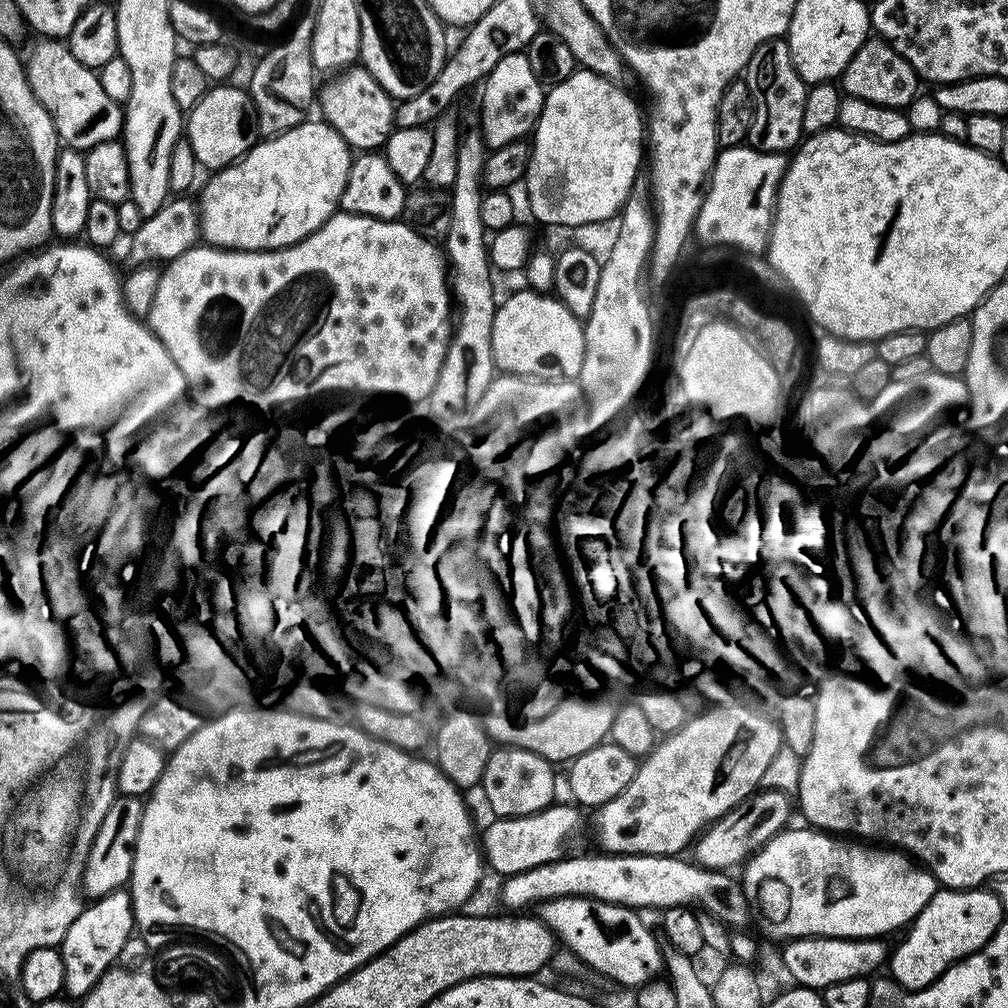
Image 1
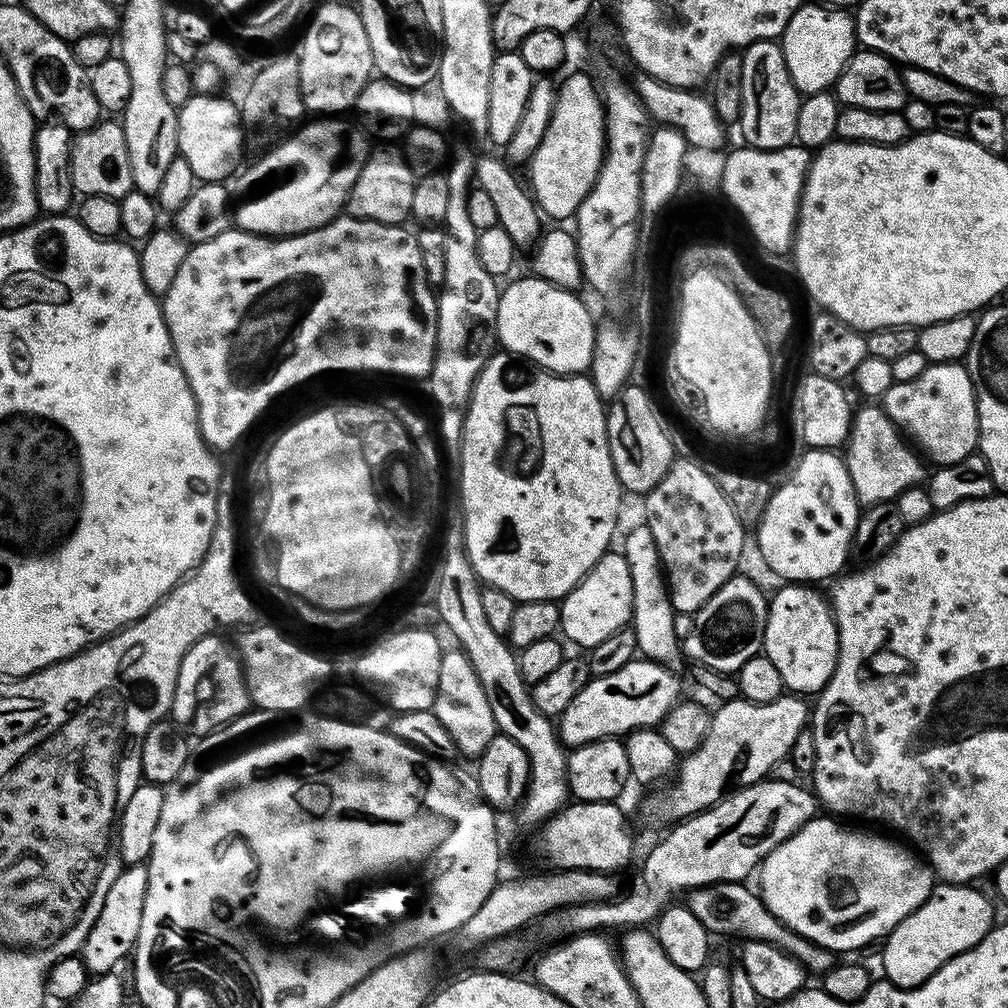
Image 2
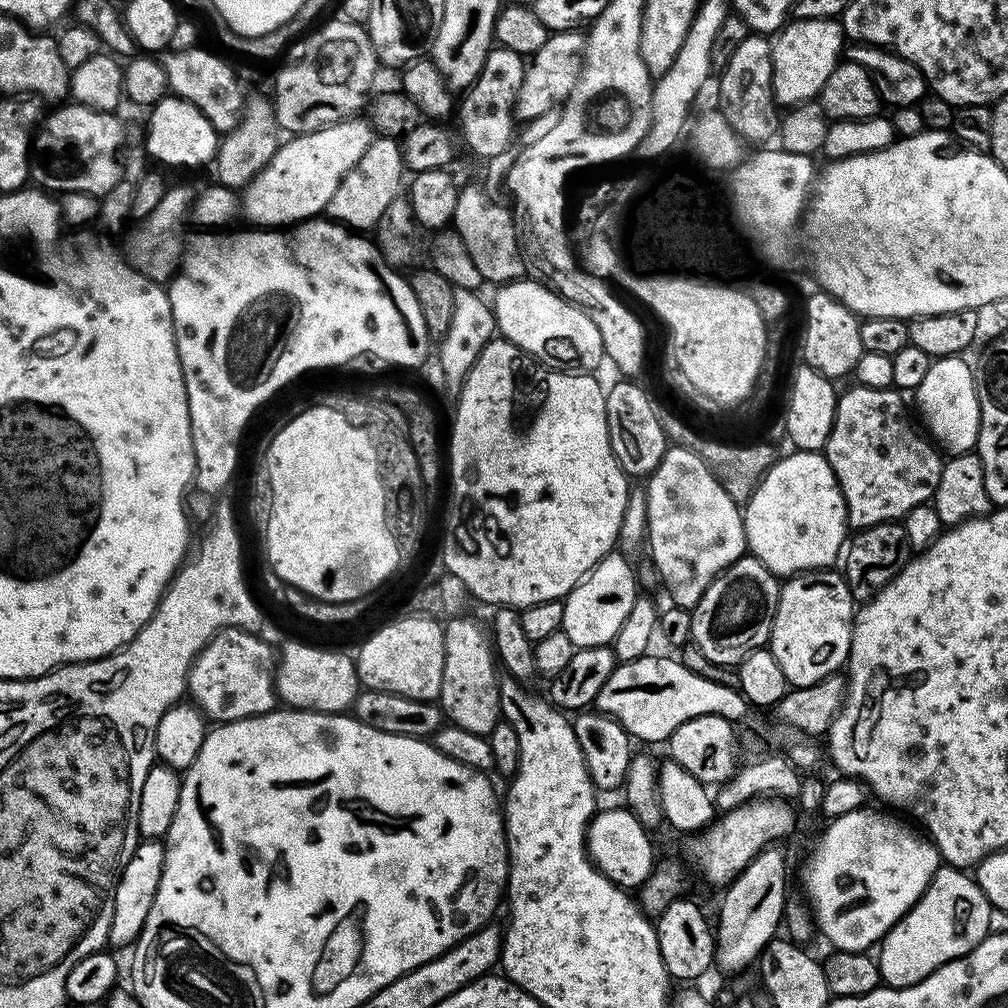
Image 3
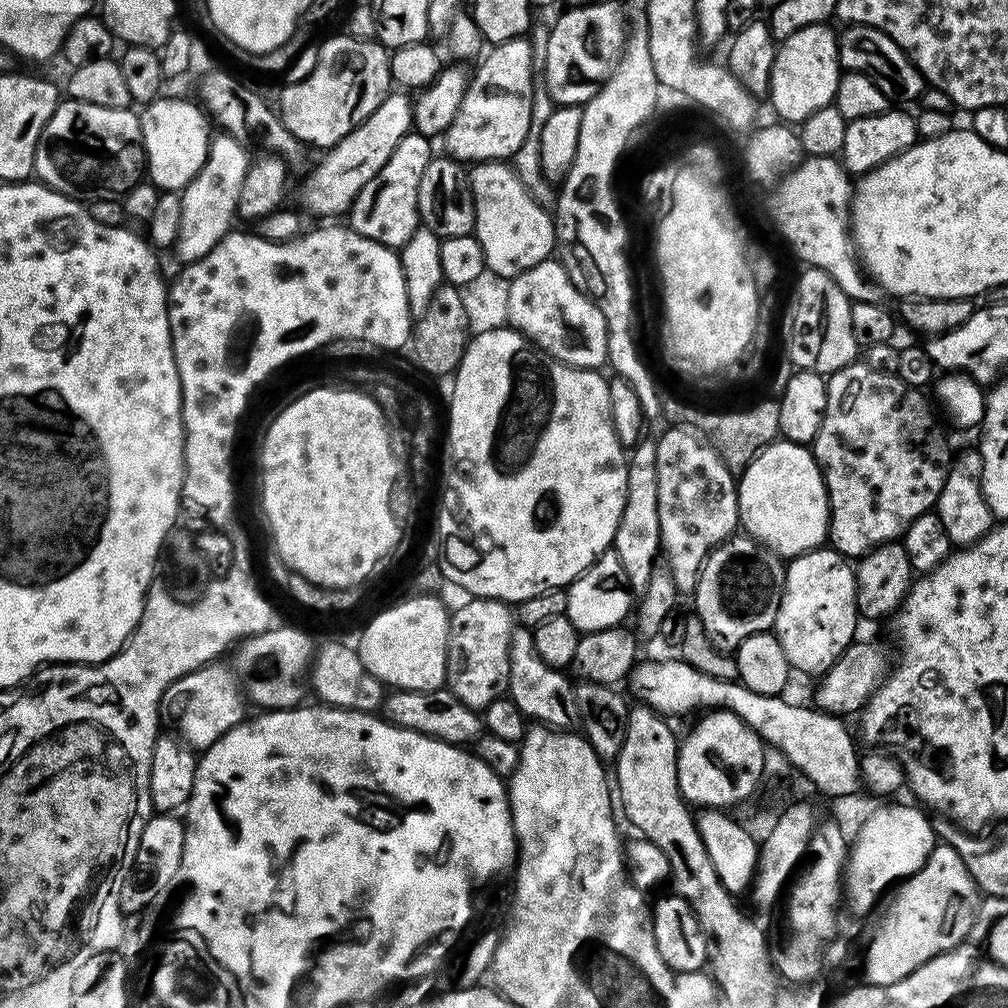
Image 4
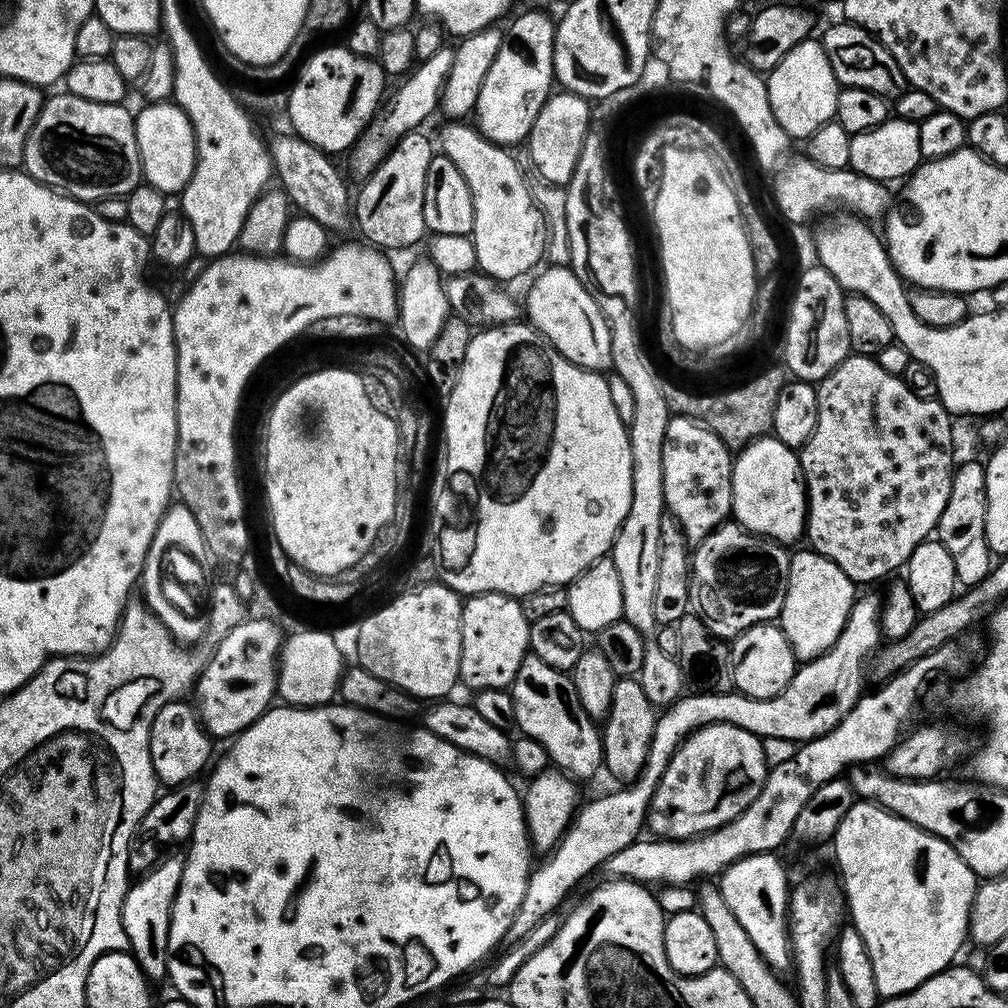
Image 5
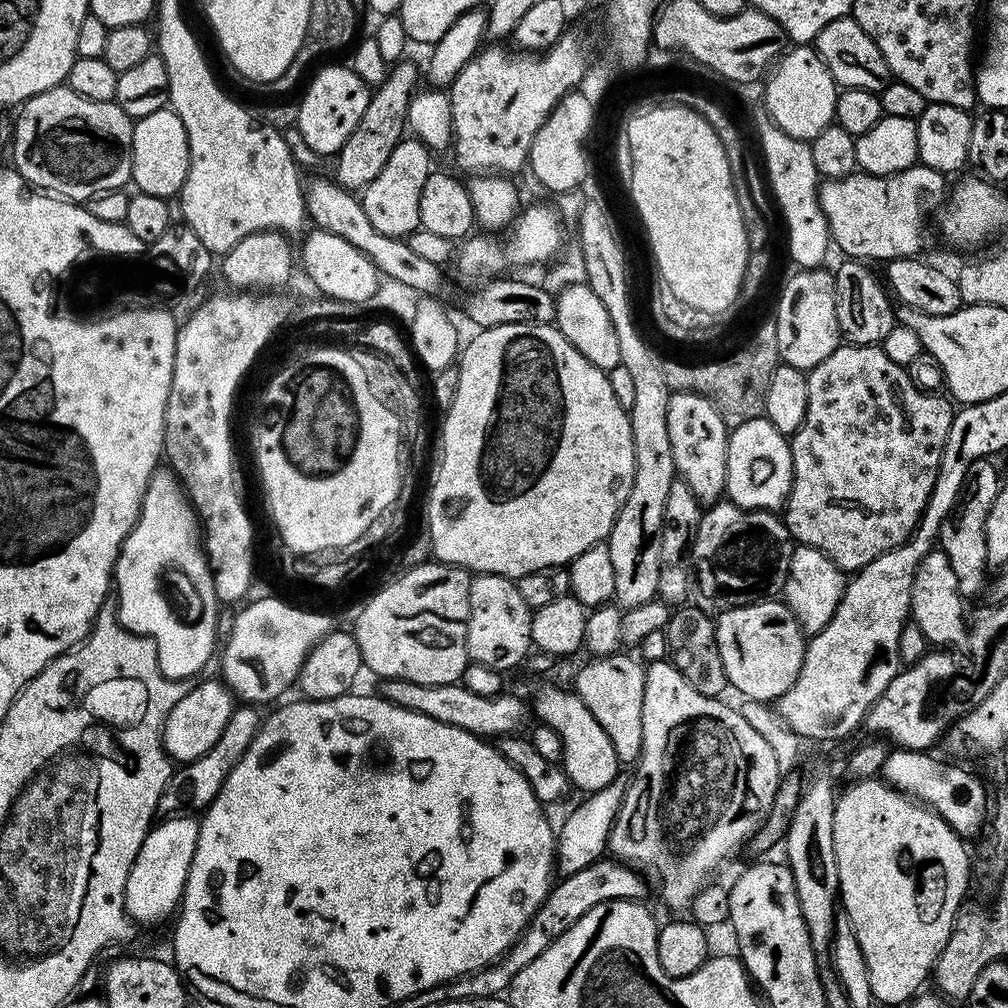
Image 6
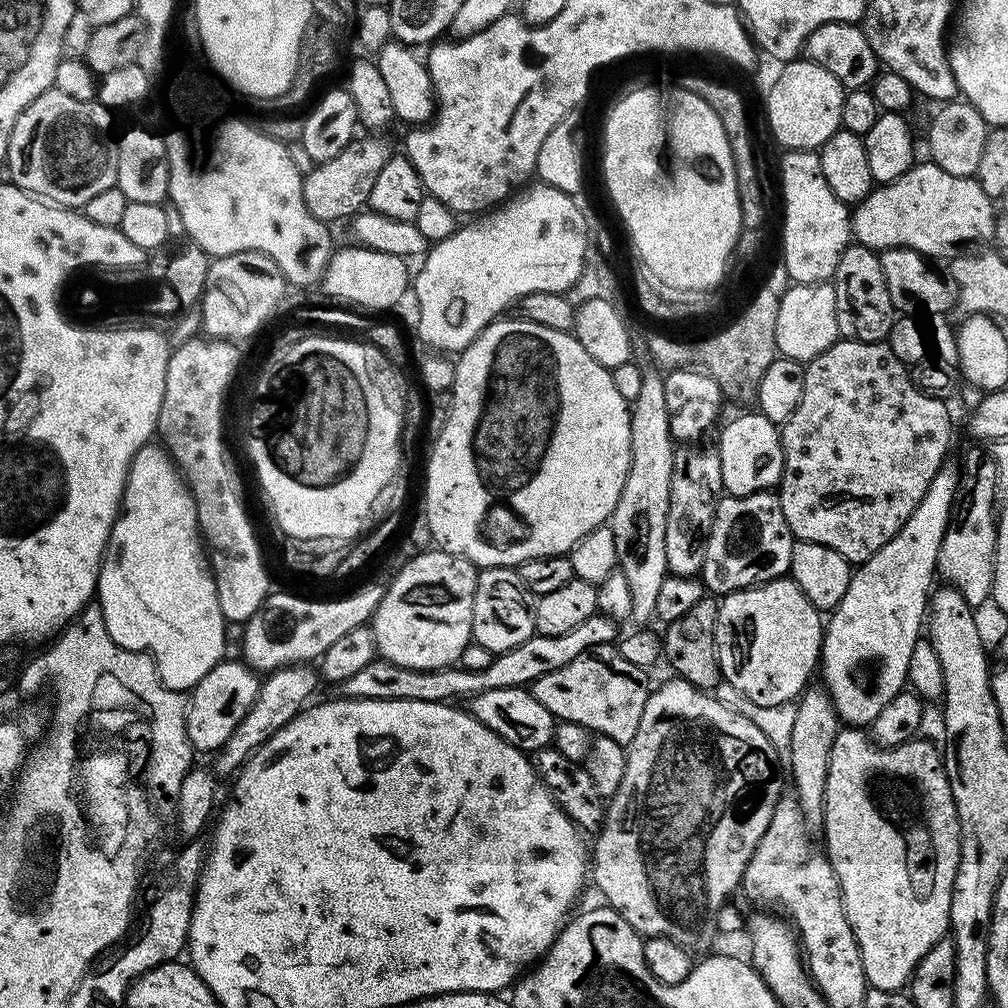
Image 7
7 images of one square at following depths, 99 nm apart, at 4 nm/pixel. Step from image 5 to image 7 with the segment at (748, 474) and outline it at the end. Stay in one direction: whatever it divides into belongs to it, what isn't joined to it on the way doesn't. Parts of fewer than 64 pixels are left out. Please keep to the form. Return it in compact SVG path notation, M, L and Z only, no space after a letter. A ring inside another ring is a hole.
M752 410L745 416L736 416L720 432L720 461L724 492L730 496L745 496L775 489L784 469L784 455L780 445L780 428Z

